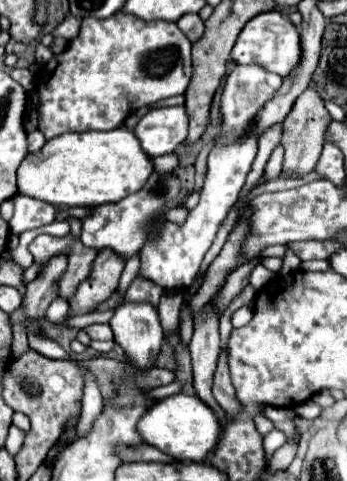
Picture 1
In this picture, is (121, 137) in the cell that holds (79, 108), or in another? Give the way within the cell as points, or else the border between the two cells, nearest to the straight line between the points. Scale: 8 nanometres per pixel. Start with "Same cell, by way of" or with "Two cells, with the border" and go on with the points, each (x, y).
Two cells, with the border (47, 142), (68, 132), (112, 131), (125, 124)

